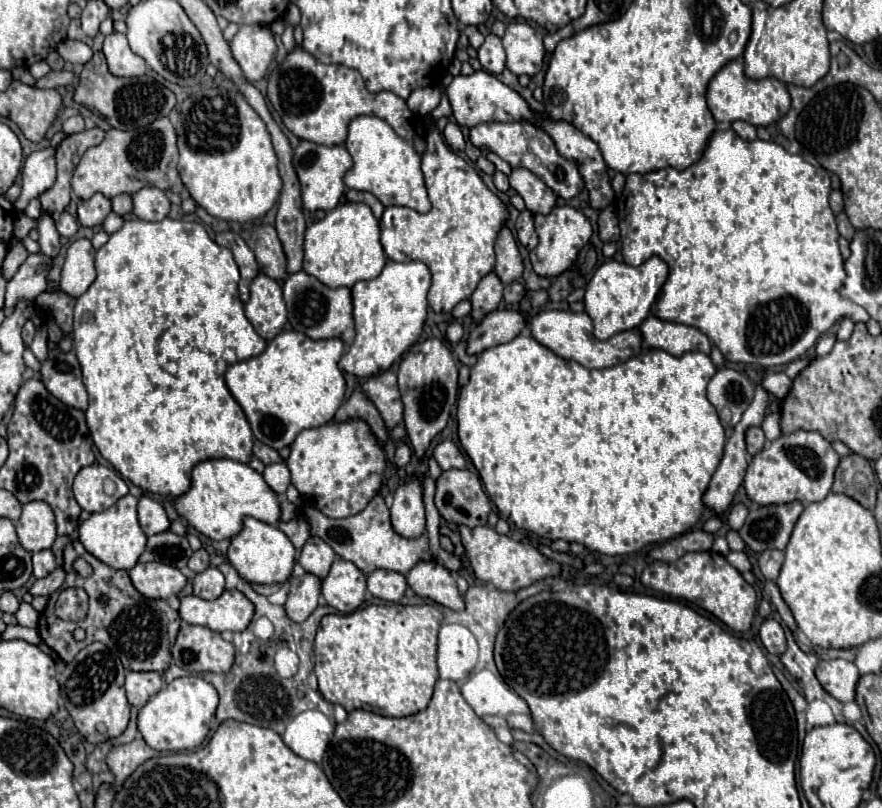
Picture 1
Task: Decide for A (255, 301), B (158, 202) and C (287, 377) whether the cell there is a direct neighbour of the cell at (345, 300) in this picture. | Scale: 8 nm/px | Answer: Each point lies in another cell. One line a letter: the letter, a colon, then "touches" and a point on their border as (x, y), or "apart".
A: touches (285, 303)
B: apart
C: touches (318, 339)

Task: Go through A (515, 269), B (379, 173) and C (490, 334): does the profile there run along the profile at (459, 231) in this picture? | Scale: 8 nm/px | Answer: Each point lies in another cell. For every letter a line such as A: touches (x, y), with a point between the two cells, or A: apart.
A: touches (494, 247)
B: touches (426, 192)
C: apart

